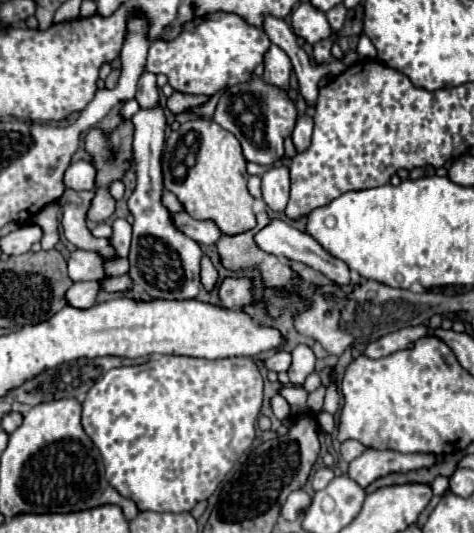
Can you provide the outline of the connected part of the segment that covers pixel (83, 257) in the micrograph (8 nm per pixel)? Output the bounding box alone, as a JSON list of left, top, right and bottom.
[67,250,105,282]

